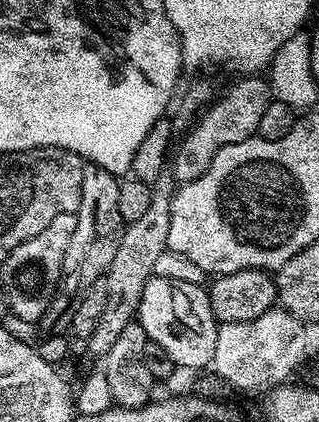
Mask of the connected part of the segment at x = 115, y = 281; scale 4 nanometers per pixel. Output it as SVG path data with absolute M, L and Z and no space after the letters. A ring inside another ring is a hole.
M162 175L159 180L153 182L149 209L140 219L129 222L125 226L120 235L118 248L114 251L113 262L105 273L104 280L107 283L105 308L94 331L86 338L86 345L96 359L102 359L105 353L114 347L115 340L122 331L133 322L137 307L140 305L142 291L152 277L155 260L167 248L170 207L176 190L173 180L167 177L169 176Z

